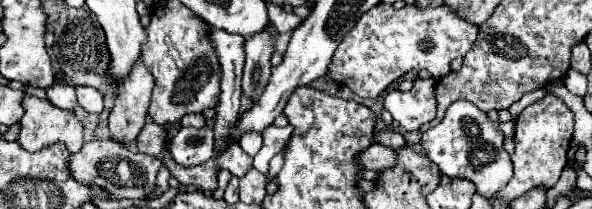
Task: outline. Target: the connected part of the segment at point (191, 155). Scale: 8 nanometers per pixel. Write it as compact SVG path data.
M210 127L180 129L168 143L172 159L184 167L200 165L214 157L214 131Z

